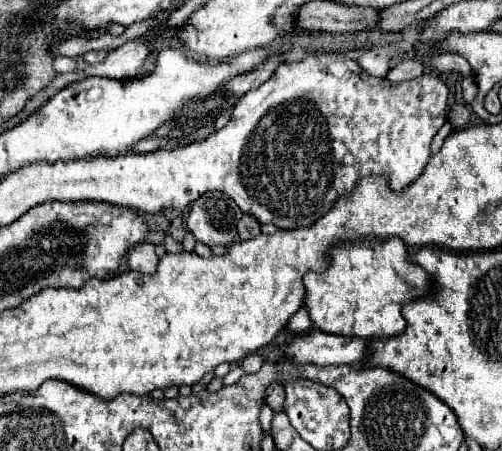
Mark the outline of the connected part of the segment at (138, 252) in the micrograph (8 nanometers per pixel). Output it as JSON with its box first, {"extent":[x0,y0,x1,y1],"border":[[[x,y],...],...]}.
{"extent":[126,243,160,273],"border":[[[138,243],[138,245],[134,245],[134,249],[130,249],[128,259],[126,259],[128,269],[130,271],[138,271],[138,273],[154,273],[158,261],[160,259],[156,257],[152,243]]]}

